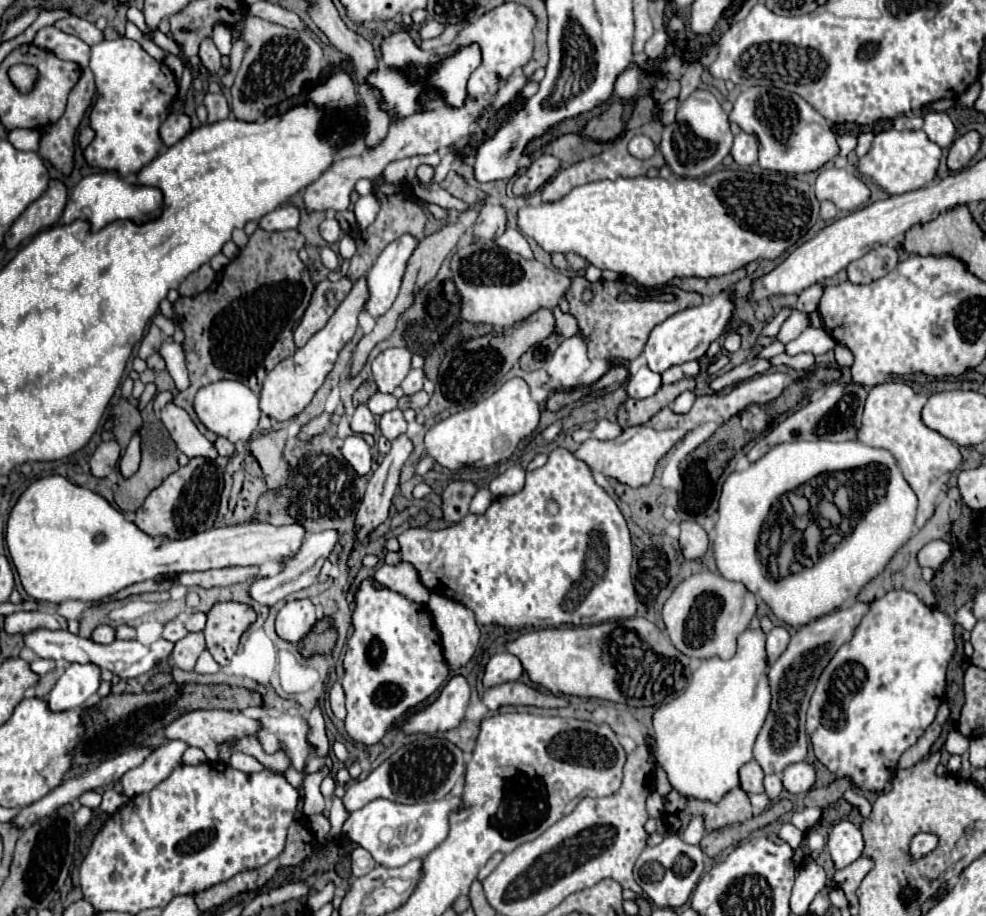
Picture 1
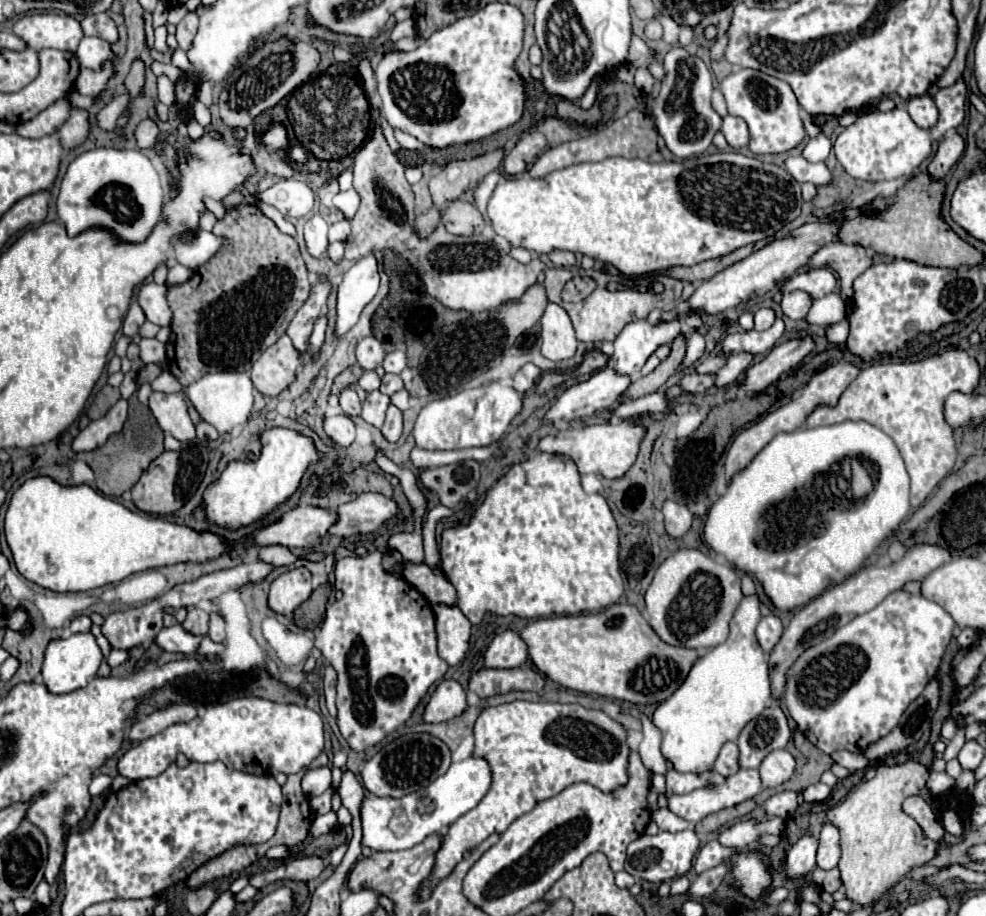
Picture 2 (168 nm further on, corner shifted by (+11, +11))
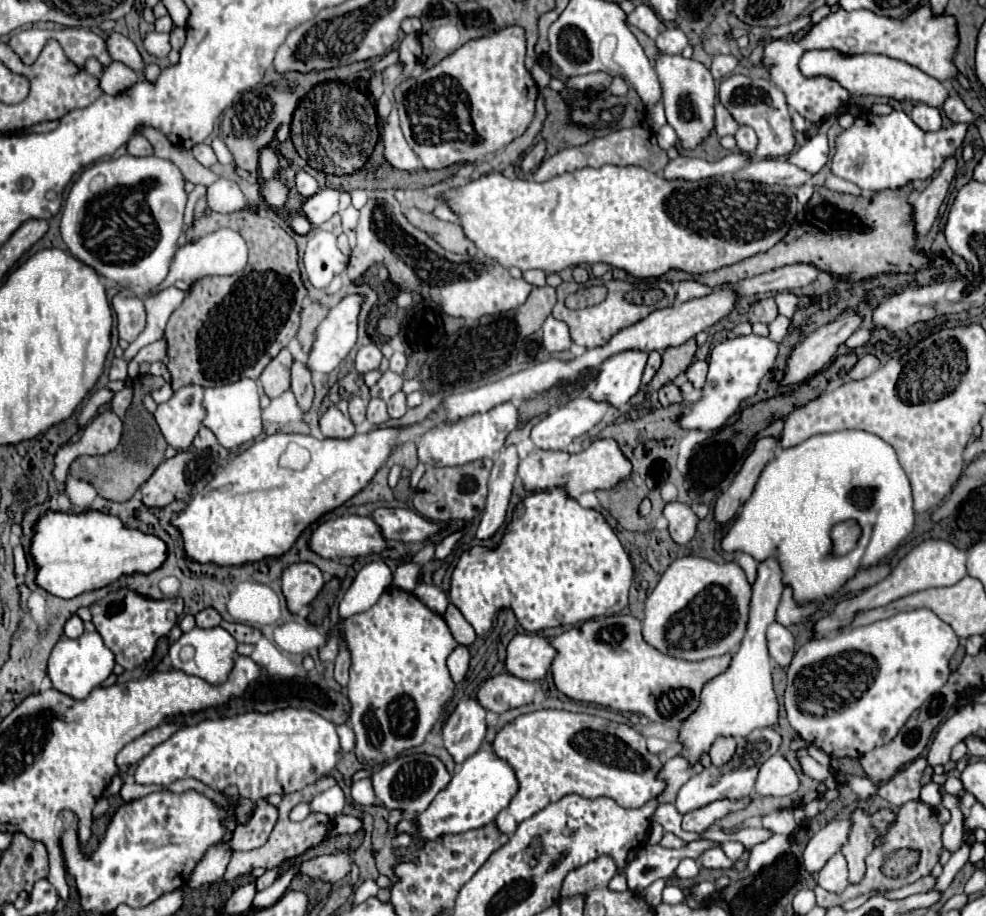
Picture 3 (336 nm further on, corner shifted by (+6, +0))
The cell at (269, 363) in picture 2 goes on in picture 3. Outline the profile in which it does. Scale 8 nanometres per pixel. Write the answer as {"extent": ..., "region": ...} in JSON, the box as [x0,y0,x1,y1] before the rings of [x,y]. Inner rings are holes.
{"extent":[260,349,292,397],"region":[[[282,349],[262,371],[260,381],[268,397],[278,397],[290,389],[290,367],[292,367],[292,355],[288,349]]]}

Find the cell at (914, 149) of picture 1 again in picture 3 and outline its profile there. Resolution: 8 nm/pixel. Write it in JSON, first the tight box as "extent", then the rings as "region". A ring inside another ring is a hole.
{"extent":[830,111,969,191],"region":[[[904,111],[888,115],[862,113],[836,137],[836,151],[830,159],[830,171],[836,177],[856,183],[860,189],[882,191],[898,189],[914,179],[928,179],[963,144],[969,123],[956,123],[936,133],[922,131]]]}

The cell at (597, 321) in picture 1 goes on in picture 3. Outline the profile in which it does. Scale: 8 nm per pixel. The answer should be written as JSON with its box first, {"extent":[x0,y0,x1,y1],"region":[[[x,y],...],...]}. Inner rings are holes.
{"extent":[552,279,676,349],"region":[[[612,279],[604,283],[604,285],[608,287],[608,297],[606,297],[602,303],[592,305],[592,307],[586,307],[586,309],[576,309],[576,311],[572,311],[572,309],[566,309],[564,299],[566,299],[568,293],[576,291],[576,283],[562,283],[562,285],[556,289],[556,293],[558,293],[558,303],[556,303],[552,315],[568,325],[568,329],[570,329],[570,337],[572,337],[572,341],[574,341],[576,345],[582,345],[582,347],[588,347],[588,349],[590,349],[590,347],[598,347],[598,345],[606,345],[606,343],[610,341],[610,337],[612,337],[614,333],[618,333],[620,329],[638,323],[640,319],[648,317],[648,315],[650,315],[652,311],[656,311],[656,309],[672,307],[674,297],[676,297],[676,291],[674,291],[672,283],[662,280],[653,280],[649,284],[645,281],[639,283],[642,283],[642,285],[648,285],[648,287],[662,289],[665,295],[664,299],[658,301],[658,303],[654,303],[654,305],[650,305],[650,307],[648,307],[648,305],[634,305],[634,303],[628,303],[625,299],[625,295],[629,290],[634,288],[636,283],[629,284],[626,281]]]}

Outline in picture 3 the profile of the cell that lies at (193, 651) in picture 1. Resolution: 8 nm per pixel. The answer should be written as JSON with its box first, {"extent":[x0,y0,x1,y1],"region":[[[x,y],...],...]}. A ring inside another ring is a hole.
{"extent":[196,607,222,629],"region":[[[212,607],[202,609],[200,613],[196,613],[196,625],[198,625],[198,627],[202,627],[202,629],[216,627],[216,625],[220,625],[220,621],[222,621],[220,613],[218,613],[216,609],[212,609]]]}

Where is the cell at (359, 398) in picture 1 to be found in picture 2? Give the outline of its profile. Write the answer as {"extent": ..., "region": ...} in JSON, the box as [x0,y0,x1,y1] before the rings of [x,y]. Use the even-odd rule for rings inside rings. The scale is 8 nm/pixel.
{"extent":[335,366,363,394],"region":[[[351,366],[349,370],[345,370],[345,372],[337,378],[337,382],[335,382],[335,394],[337,394],[337,392],[341,392],[343,388],[347,388],[347,386],[355,384],[355,382],[359,380],[361,372],[363,372],[363,368],[359,368],[359,366]]]}

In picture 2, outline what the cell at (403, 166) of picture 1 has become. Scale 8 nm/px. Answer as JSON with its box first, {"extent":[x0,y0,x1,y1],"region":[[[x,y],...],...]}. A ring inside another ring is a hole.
{"extent":[395,130,423,150],"region":[[[395,130],[395,138],[401,144],[401,148],[405,148],[405,150],[421,150],[423,148],[423,144],[417,138],[413,138],[401,130]]]}

